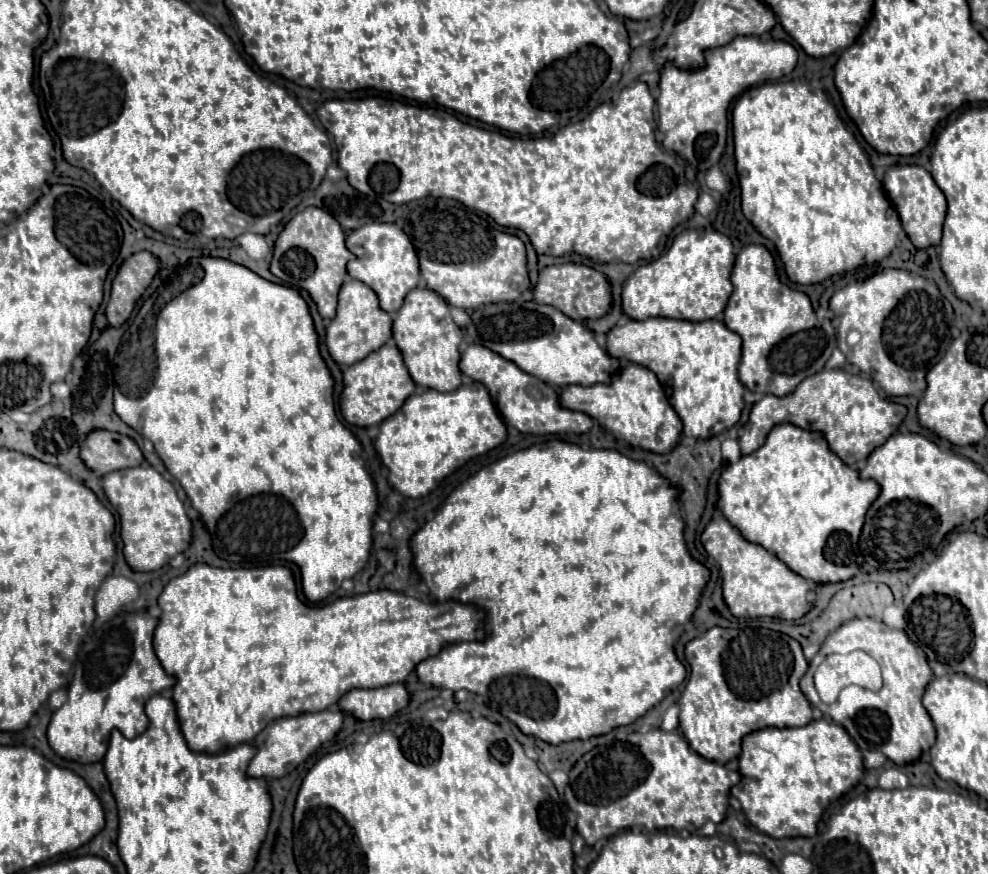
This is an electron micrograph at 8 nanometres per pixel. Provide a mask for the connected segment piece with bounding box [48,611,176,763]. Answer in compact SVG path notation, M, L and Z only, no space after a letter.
M146 611L122 613L96 625L94 633L84 641L74 663L68 701L54 711L48 727L50 747L60 757L80 763L96 763L104 759L112 729L120 729L120 733L128 739L146 731L146 701L176 683L176 677L164 671L154 653L152 637L156 625L158 619Z

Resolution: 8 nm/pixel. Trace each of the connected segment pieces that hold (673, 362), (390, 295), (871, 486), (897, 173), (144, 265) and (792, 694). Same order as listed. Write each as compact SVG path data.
M650 317L644 321L628 319L624 325L616 325L608 331L606 351L612 357L652 369L660 377L662 385L674 389L668 399L684 423L686 437L698 437L698 439L714 437L724 429L730 429L734 423L738 423L744 409L744 385L738 379L742 339L738 333L730 331L722 321L708 319L708 321L692 323L692 321L676 321L664 317Z
M370 223L350 233L346 245L354 253L354 259L348 261L348 275L372 287L378 293L384 311L396 313L402 307L406 293L420 283L420 265L412 239L394 223Z
M782 423L782 425L776 425L770 433L768 433L768 439L766 443L750 453L750 455L744 455L738 463L734 465L728 465L724 469L724 473L720 475L720 481L718 481L718 493L720 493L720 499L718 499L718 507L720 511L726 515L726 519L748 539L748 541L754 541L758 545L762 545L764 549L772 551L778 555L778 559L782 559L794 573L806 577L806 579L812 579L812 581L818 581L818 583L838 583L838 581L848 581L852 579L850 575L856 575L858 573L858 563L856 561L850 561L856 557L856 545L858 545L858 539L860 539L860 527L864 525L865 515L868 511L868 507L877 499L880 495L880 485L874 481L874 479L860 479L858 471L848 467L830 447L828 447L828 441L824 439L824 433L820 431L806 431L802 427L796 427L792 423Z
M896 165L884 175L884 189L898 209L904 231L918 249L938 245L942 239L942 225L946 217L946 197L934 183L932 175L920 165Z
M150 251L134 253L120 265L120 271L112 281L110 301L106 307L106 317L112 327L120 327L130 317L136 301L152 283L158 269L160 263Z
M712 627L686 645L690 679L680 705L680 731L690 747L716 763L728 763L742 751L742 737L764 727L802 727L812 721L812 705L798 683L808 661L796 639L756 629Z

